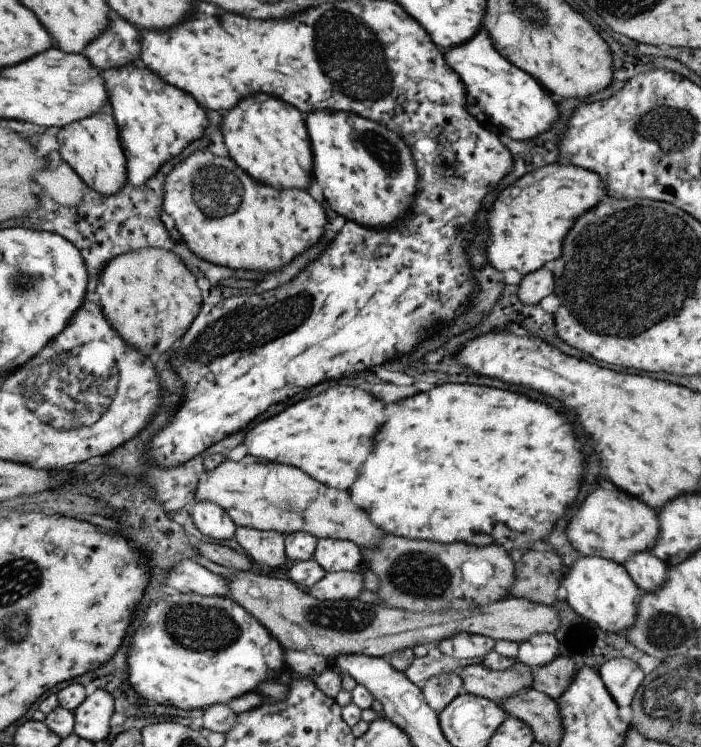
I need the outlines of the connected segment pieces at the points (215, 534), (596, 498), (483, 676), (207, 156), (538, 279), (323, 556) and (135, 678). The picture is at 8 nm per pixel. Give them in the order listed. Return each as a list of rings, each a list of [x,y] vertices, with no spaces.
[[[194,502],[190,517],[203,536],[209,536],[213,540],[233,538],[235,524],[225,510],[213,502]]]
[[[593,488],[568,520],[565,536],[569,544],[581,555],[601,556],[604,559],[623,564],[637,552],[650,552],[657,542],[659,522],[655,510],[643,502],[627,496],[619,490]]]
[[[515,660],[505,670],[490,671],[479,664],[462,667],[459,674],[467,693],[501,704],[513,694],[531,690],[533,671],[534,668]]]
[[[208,149],[193,152],[173,166],[163,182],[162,210],[174,221],[174,233],[191,254],[197,258],[226,268],[249,270],[275,270],[293,260],[301,250],[322,239],[325,230],[325,212],[319,202],[306,190],[281,190],[255,182],[229,157],[219,157]]]
[[[543,266],[521,278],[517,288],[517,298],[523,304],[537,304],[539,300],[551,294],[553,290],[553,272],[549,266]]]
[[[317,539],[312,558],[325,573],[333,571],[362,571],[361,549],[343,539]]]
[[[177,592],[147,604],[141,624],[137,624],[129,636],[125,662],[129,670],[129,684],[142,700],[185,710],[204,710],[214,704],[226,705],[283,672],[287,668],[283,662],[283,649],[266,628],[230,597]]]

